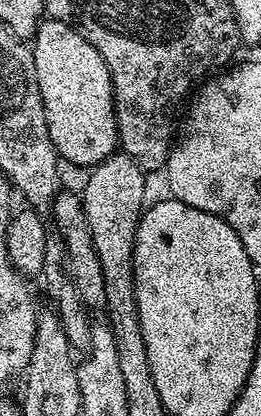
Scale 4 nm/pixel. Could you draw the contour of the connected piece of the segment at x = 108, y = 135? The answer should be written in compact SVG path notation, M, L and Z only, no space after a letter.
M44 19L35 32L30 45L33 54L33 66L37 70L37 86L41 90L41 102L45 106L49 138L55 151L64 161L80 164L84 170L90 170L105 158L115 155L119 143L119 131L115 125L115 95L111 85L111 75L97 50L89 46L86 38L65 22Z

